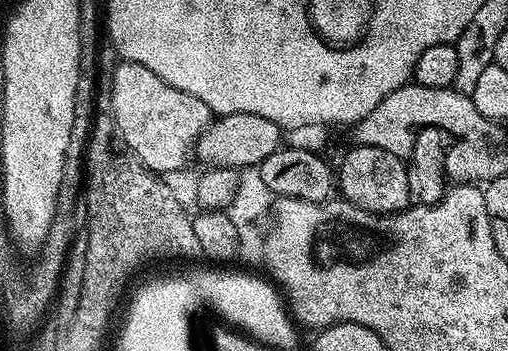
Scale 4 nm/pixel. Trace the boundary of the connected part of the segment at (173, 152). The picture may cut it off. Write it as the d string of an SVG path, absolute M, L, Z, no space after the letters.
M120 60L112 75L112 121L124 146L154 173L176 172L193 155L198 138L214 119L213 112L194 94L186 94L158 78L138 62Z

